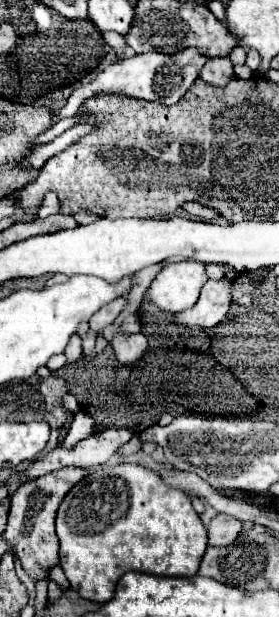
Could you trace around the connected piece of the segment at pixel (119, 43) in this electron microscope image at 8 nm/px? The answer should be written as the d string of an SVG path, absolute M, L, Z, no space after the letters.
M101 32L103 34L103 38L105 38L105 42L111 46L111 48L115 48L115 54L117 54L117 60L121 60L121 58L125 58L125 38L121 36L121 34L117 34L117 32Z

